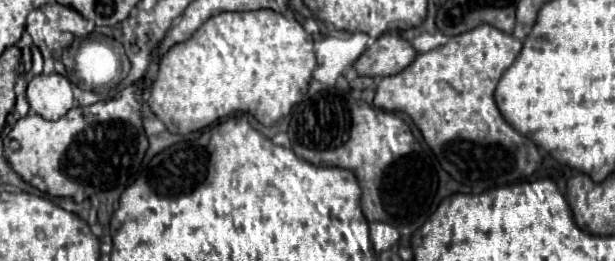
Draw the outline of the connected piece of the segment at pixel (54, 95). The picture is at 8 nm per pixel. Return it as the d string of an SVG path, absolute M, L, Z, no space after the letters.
M58 73L36 75L28 83L26 99L32 111L44 119L60 119L72 109L72 83Z

